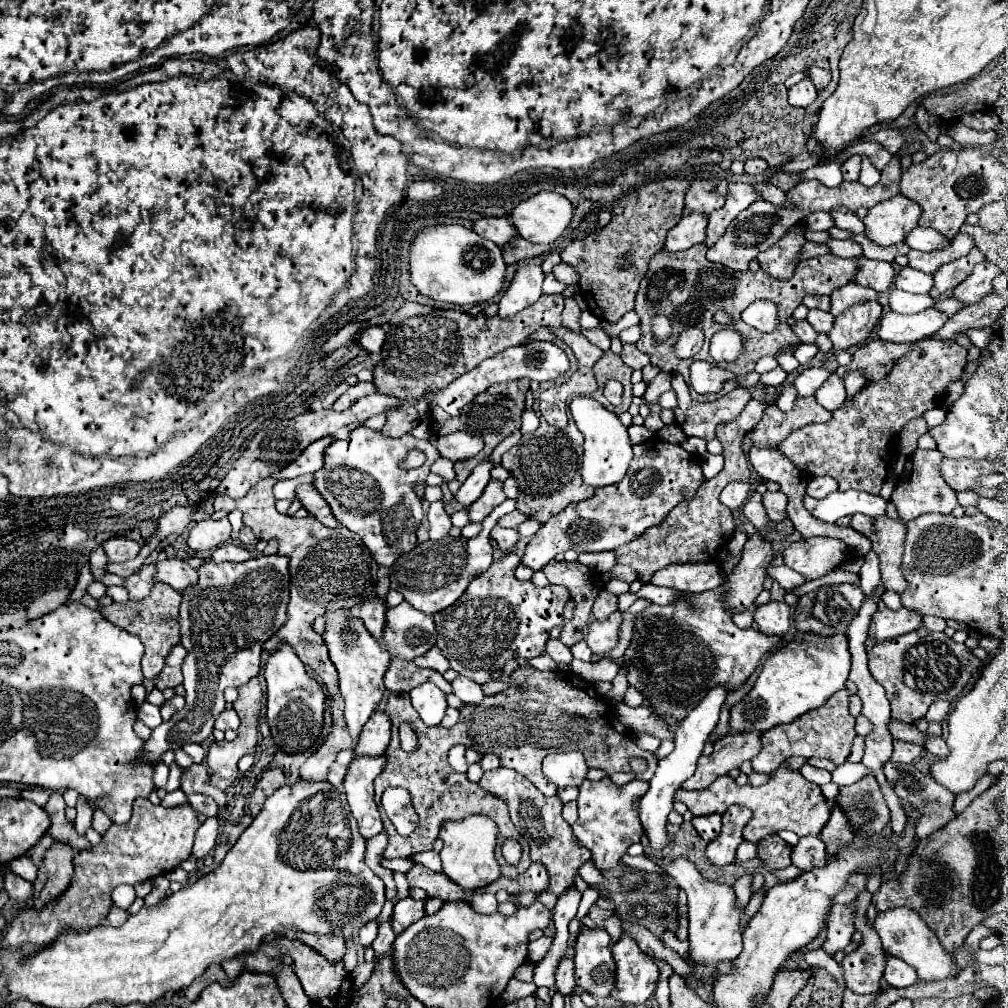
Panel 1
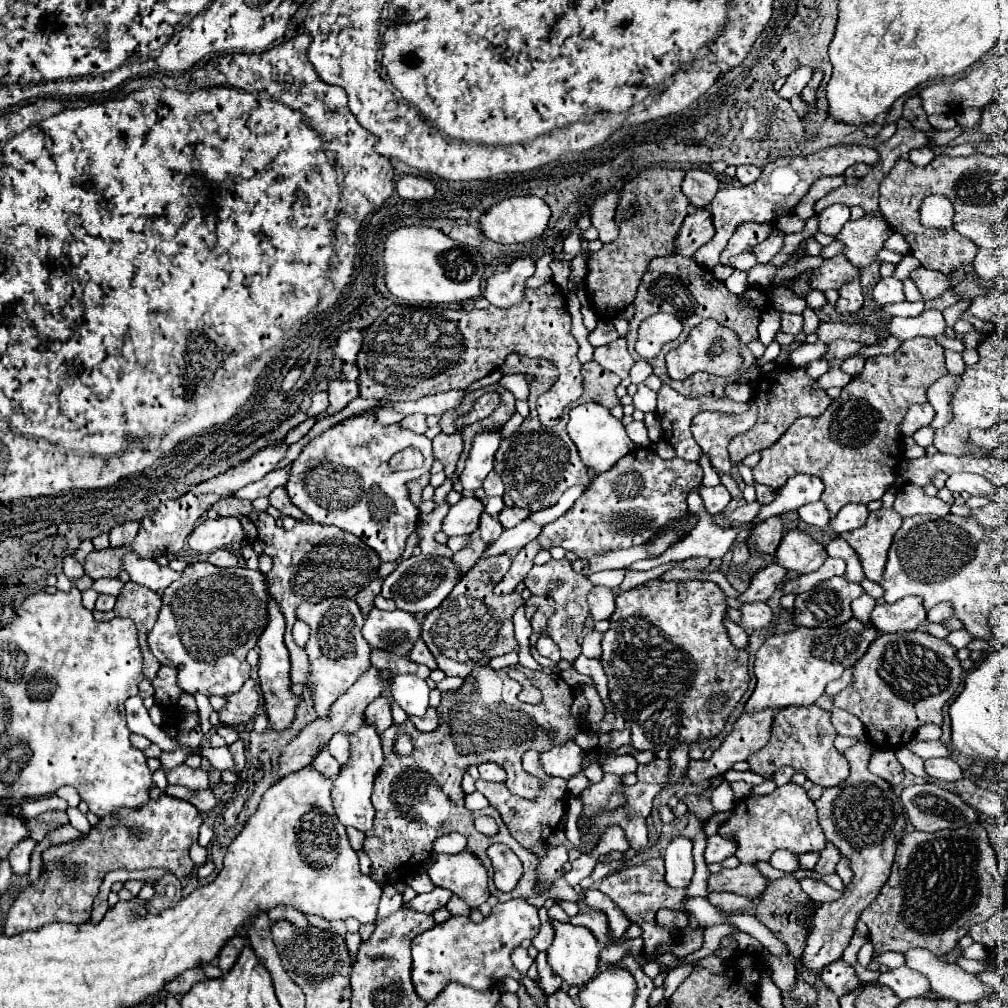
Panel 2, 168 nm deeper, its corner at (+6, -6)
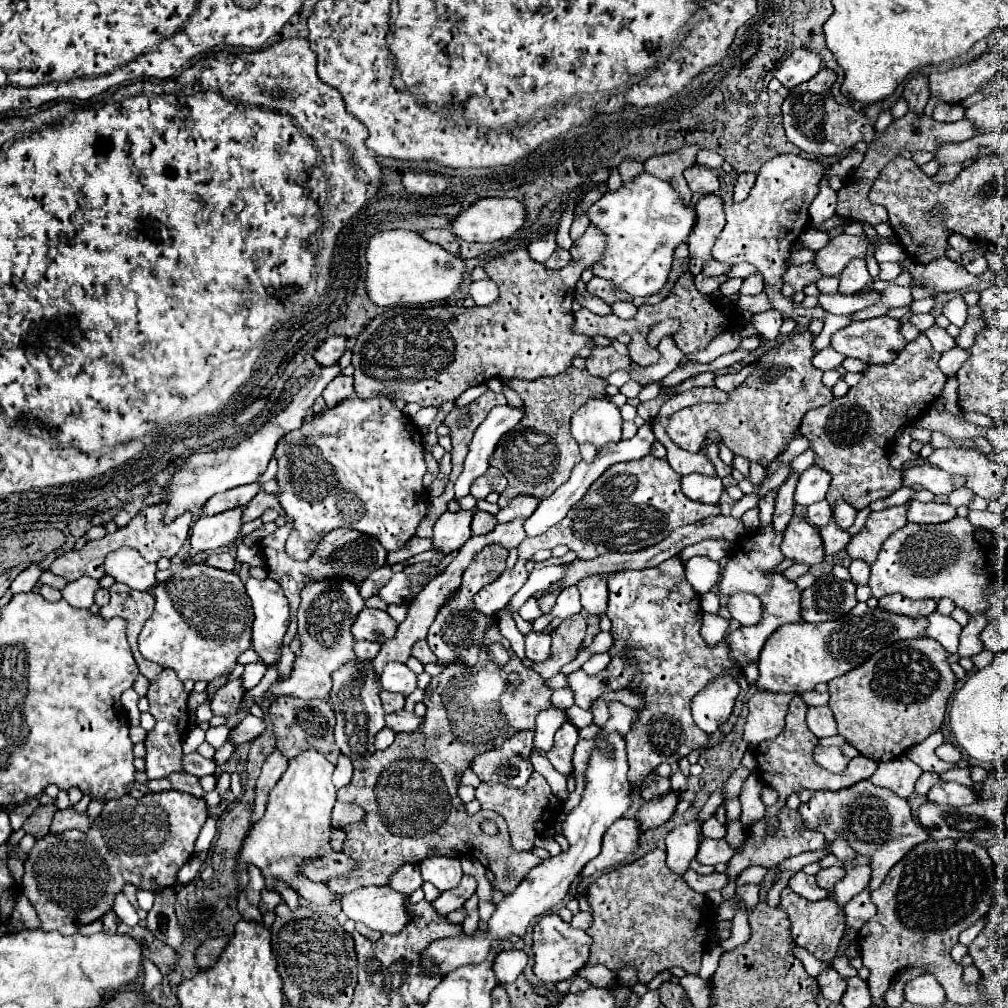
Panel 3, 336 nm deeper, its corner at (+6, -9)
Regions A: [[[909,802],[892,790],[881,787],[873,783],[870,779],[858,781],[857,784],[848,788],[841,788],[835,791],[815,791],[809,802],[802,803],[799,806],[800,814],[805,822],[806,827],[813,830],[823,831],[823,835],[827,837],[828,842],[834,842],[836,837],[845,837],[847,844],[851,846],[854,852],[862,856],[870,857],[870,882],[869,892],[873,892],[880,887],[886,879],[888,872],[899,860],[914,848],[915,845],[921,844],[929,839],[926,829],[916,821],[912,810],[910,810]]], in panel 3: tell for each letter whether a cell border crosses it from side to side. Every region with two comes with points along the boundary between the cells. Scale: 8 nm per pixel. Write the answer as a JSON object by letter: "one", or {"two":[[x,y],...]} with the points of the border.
{"A":"one"}

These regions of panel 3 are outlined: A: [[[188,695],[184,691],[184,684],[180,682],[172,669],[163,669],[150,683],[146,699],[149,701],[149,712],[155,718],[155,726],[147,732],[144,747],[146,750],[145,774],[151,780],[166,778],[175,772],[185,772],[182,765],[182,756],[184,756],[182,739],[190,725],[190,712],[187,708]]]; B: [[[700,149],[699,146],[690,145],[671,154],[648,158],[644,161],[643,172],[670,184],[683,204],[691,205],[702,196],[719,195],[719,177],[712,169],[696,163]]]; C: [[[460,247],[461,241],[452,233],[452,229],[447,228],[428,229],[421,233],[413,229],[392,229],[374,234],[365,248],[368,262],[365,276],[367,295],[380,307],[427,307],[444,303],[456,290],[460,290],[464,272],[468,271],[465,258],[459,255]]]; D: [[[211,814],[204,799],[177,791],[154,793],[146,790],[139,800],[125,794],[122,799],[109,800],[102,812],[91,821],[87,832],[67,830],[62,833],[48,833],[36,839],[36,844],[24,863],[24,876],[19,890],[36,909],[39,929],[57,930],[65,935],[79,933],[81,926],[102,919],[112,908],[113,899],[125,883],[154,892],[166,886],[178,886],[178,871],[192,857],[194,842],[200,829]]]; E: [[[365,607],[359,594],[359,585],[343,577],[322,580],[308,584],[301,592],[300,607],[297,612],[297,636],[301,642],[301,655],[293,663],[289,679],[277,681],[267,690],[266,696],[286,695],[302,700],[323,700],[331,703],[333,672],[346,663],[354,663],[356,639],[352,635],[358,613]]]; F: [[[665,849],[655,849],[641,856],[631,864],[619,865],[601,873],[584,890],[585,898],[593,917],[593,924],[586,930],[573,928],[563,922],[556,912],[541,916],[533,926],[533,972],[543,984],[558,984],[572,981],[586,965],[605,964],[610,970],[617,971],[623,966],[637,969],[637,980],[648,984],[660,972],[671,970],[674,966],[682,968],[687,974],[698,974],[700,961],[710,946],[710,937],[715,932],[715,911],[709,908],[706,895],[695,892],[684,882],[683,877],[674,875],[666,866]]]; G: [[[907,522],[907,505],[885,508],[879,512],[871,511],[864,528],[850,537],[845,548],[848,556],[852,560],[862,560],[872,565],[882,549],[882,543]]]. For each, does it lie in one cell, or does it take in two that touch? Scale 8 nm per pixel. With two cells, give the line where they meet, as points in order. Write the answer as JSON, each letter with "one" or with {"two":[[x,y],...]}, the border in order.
{"A":"one","B":{"two":[[696,163],[682,174],[694,199]]},"C":{"two":[[421,233],[425,239],[438,243],[448,251],[458,254]]},"D":"one","E":"one","F":{"two":[[585,930],[592,941],[589,948],[588,964]]},"G":"one"}

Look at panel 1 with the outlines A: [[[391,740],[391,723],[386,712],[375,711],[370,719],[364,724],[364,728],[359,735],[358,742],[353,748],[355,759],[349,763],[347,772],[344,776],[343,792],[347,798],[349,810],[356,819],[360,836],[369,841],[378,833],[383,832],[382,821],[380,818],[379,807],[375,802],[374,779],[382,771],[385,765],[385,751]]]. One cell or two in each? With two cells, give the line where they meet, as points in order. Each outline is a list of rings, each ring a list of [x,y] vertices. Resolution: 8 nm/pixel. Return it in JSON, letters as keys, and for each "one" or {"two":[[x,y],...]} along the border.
{"A":{"two":[[384,754],[358,755],[356,757]]}}

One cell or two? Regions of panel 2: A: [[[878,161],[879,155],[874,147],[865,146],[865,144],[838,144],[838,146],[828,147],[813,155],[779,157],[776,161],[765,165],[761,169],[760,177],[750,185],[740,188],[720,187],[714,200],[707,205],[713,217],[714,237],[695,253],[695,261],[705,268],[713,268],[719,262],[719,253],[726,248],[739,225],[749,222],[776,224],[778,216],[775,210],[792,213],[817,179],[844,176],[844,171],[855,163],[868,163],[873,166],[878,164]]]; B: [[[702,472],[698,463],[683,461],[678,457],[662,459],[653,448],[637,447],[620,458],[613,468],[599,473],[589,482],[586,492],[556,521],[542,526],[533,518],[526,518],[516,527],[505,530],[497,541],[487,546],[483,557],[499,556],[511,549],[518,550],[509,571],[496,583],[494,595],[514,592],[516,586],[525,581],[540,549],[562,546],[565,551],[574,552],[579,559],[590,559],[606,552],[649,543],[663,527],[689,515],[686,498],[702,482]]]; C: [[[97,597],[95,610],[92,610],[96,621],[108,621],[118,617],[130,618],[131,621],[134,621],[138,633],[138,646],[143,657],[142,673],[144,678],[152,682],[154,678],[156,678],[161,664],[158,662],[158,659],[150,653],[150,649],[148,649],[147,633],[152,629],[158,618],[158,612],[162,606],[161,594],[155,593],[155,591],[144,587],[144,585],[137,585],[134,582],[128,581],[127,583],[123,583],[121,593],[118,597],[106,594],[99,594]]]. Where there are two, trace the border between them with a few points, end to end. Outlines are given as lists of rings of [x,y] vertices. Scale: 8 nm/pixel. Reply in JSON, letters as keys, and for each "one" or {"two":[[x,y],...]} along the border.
{"A":"one","B":{"two":[[543,526],[536,538],[518,550]]},"C":{"two":[[117,597],[110,610],[95,610]]}}

